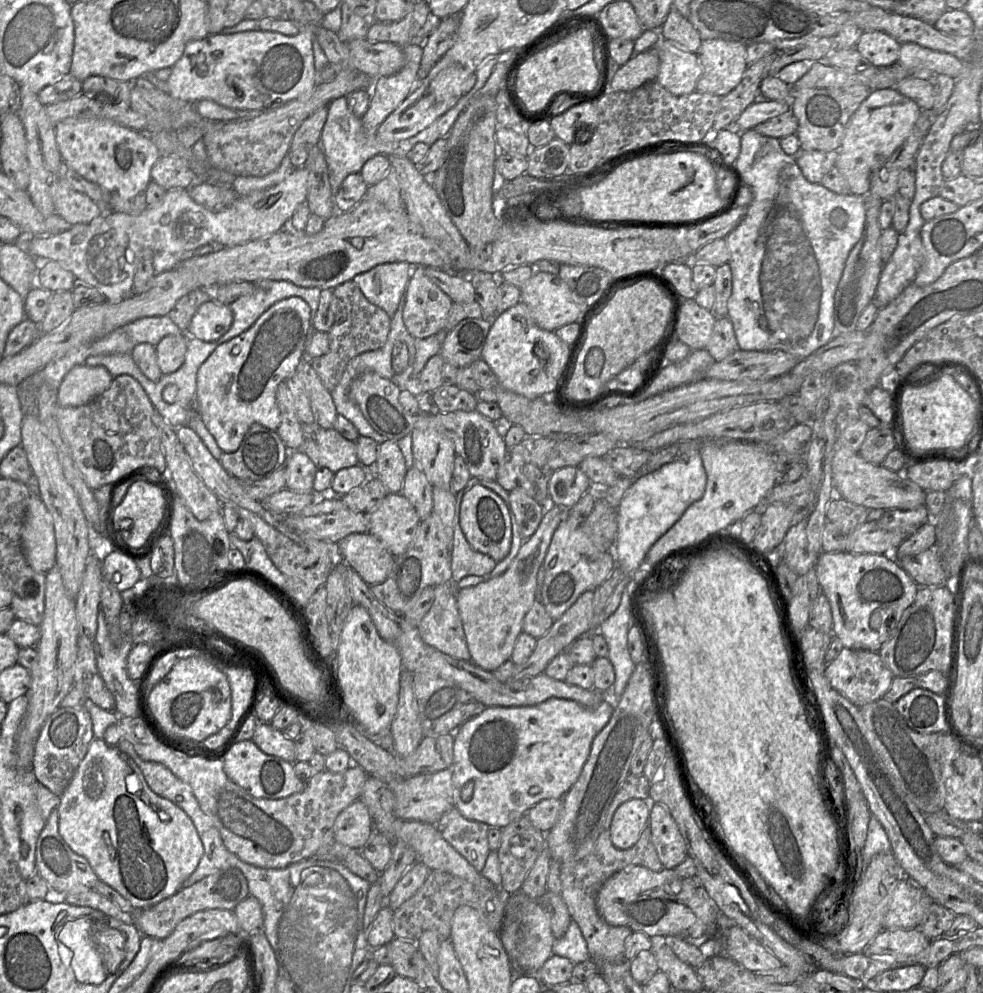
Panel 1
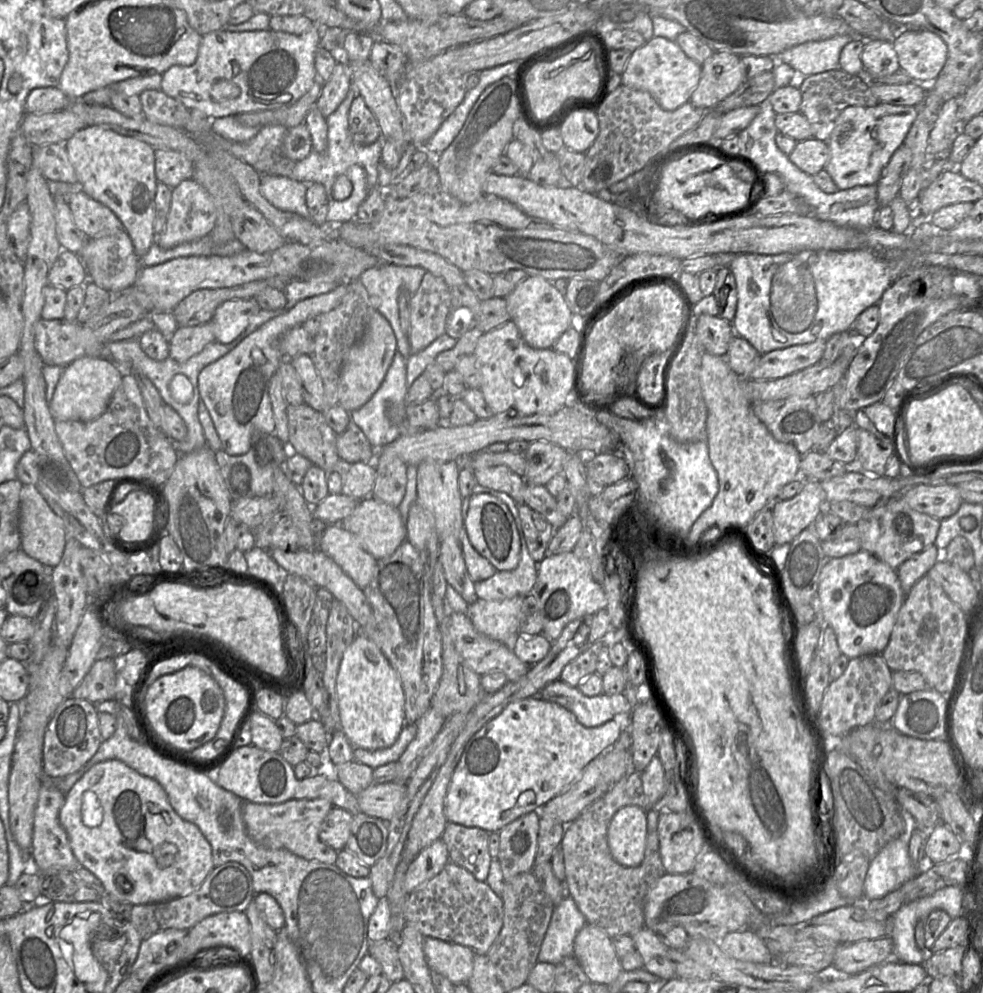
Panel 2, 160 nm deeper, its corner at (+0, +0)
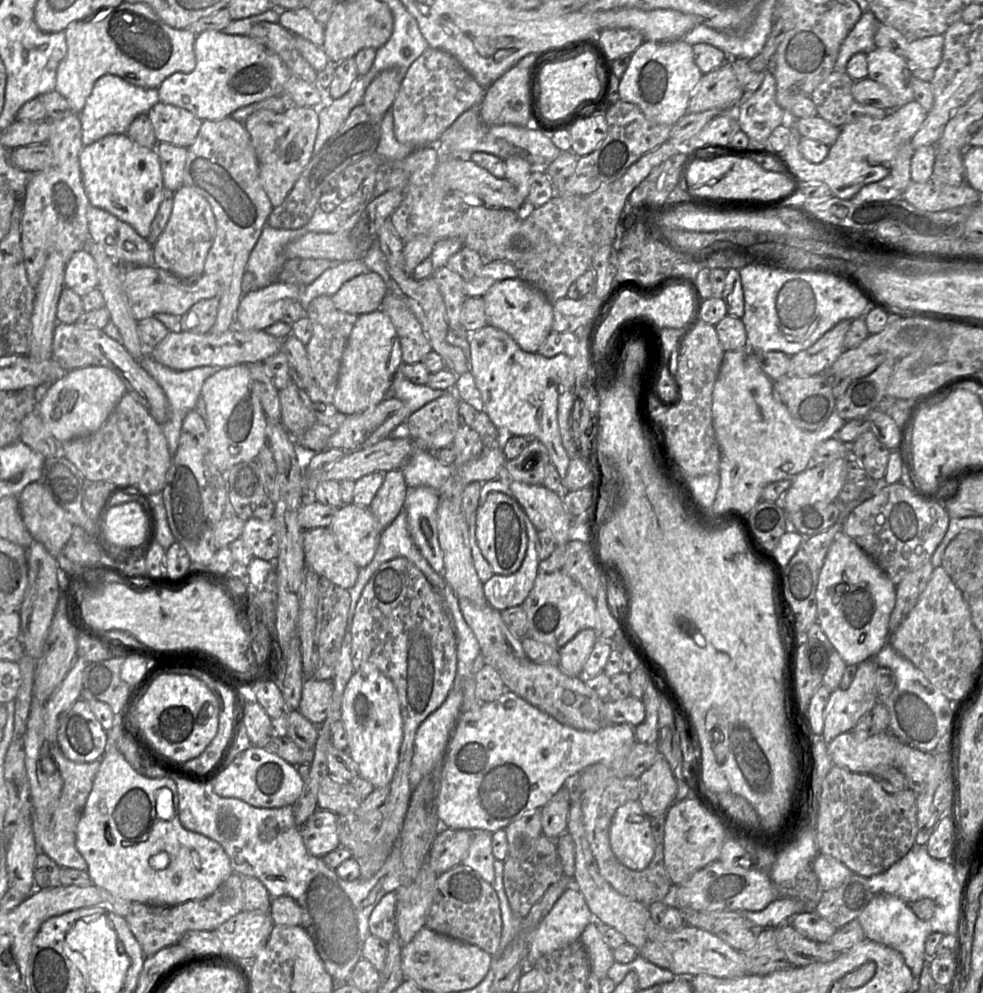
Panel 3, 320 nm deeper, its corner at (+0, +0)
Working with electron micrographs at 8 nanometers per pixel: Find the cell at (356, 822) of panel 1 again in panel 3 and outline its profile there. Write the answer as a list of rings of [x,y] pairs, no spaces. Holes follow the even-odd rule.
[[[318,808],[301,826],[301,836],[310,854],[323,857],[341,845],[337,819],[338,814]]]

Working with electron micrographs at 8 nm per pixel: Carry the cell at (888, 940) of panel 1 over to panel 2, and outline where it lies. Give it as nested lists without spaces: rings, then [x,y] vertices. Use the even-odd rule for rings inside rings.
[[[891,937],[839,944],[833,966],[850,975],[856,975],[888,961],[893,955],[894,942]]]

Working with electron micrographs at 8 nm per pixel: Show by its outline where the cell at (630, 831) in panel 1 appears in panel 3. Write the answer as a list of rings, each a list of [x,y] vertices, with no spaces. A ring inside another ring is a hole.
[[[639,800],[628,801],[616,810],[609,838],[613,853],[624,866],[635,871],[648,867],[654,856],[655,841],[650,817]]]

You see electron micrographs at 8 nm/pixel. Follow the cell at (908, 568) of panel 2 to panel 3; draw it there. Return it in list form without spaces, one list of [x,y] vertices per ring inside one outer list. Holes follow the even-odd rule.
[[[928,561],[921,568],[908,573],[896,585],[896,602],[889,619],[889,635],[897,630],[916,605],[929,582],[933,569],[931,561]]]

